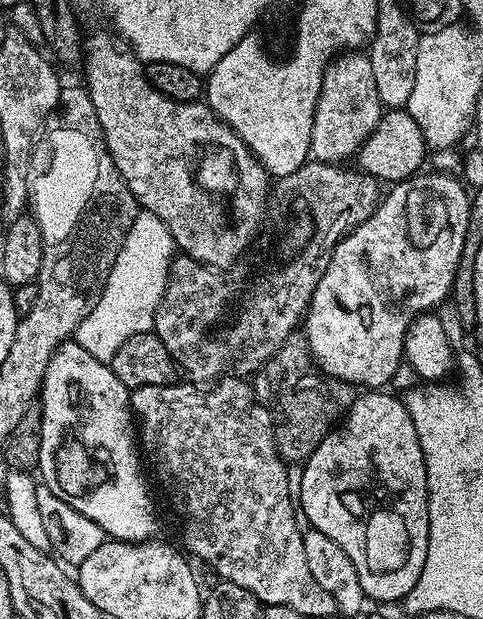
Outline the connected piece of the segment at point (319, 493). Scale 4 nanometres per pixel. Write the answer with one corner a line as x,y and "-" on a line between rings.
364,392
353,402
342,421
314,448
314,452
303,463
302,472
302,500
298,510
302,515
303,521
309,527
330,536
346,556
354,564
354,572
358,572
358,580
362,584
365,595
376,602
396,602
399,603
418,584
418,576
422,576
422,568
426,564
426,548
428,547
428,481
424,479
424,457
422,448
418,440
418,432
414,432
410,412
404,407
403,401
399,397
395,398
388,392

